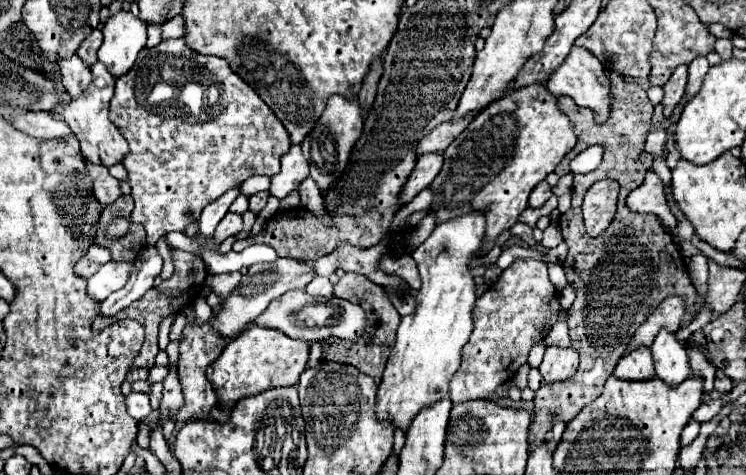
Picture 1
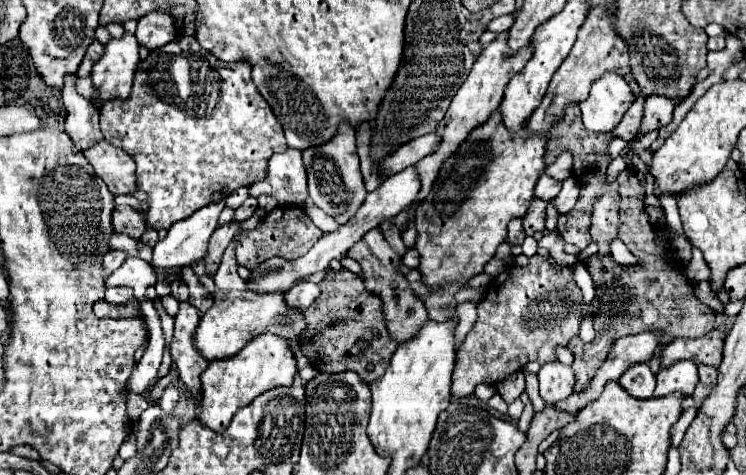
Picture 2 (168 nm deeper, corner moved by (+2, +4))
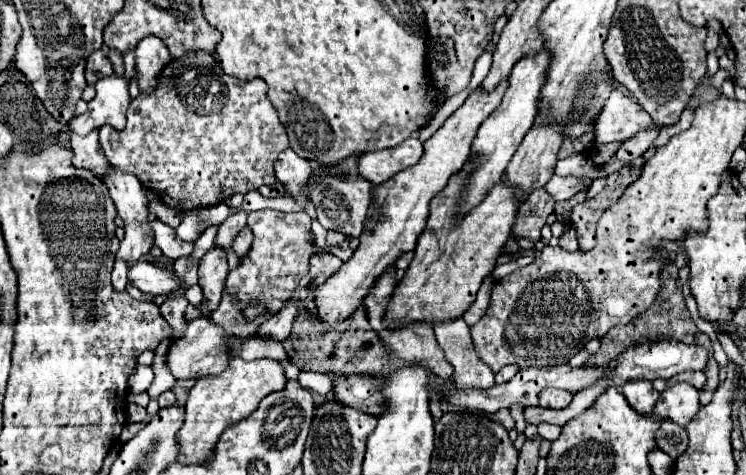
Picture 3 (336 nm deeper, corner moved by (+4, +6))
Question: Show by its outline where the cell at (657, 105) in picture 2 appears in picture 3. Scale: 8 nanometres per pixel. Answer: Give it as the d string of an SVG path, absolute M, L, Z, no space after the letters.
M650 128L650 130L642 130L642 132L638 132L634 138L626 140L626 142L618 148L616 158L622 160L622 162L630 162L630 160L640 158L640 156L652 146L652 142L656 140L658 132L660 132L660 128Z

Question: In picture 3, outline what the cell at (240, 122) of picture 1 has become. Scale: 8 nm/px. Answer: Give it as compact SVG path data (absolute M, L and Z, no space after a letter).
M192 52L190 56L172 60L162 70L154 94L140 94L132 100L128 124L122 132L112 130L110 126L100 128L100 146L114 168L136 174L136 178L148 190L158 194L166 206L178 212L216 206L234 194L246 194L276 182L272 164L276 156L288 148L288 136L266 92L268 86L264 80L256 78L252 82L240 82L234 76L224 74L212 54Z

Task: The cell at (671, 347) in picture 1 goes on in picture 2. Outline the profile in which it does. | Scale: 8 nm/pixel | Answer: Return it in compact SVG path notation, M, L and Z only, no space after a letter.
M674 362L672 366L660 368L654 396L666 396L672 392L690 396L694 392L696 382L698 382L698 372L694 362Z

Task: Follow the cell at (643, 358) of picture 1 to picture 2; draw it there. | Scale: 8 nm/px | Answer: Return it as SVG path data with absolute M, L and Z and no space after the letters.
M640 362L640 364L630 366L622 374L618 384L622 388L630 390L630 394L634 394L636 398L652 398L652 392L654 392L654 386L656 386L656 376L646 362Z

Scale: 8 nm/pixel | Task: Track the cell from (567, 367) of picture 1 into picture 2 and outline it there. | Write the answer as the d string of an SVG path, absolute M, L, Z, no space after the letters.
M552 360L542 364L538 380L540 380L540 396L546 402L560 402L572 394L574 370L568 364Z

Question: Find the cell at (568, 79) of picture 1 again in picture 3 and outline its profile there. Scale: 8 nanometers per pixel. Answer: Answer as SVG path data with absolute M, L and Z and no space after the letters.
M612 90L596 120L596 142L624 142L636 136L640 128L652 128L648 112L644 112L634 98L628 98L622 90Z

